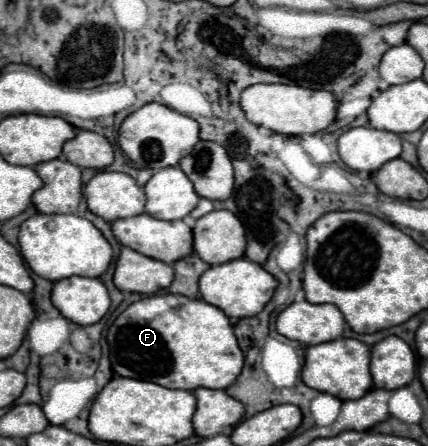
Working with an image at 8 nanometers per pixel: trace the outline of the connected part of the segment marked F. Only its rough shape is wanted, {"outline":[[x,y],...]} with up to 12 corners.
{"outline":[[156,294],[108,330],[112,370],[164,388],[228,388],[232,324]]}

